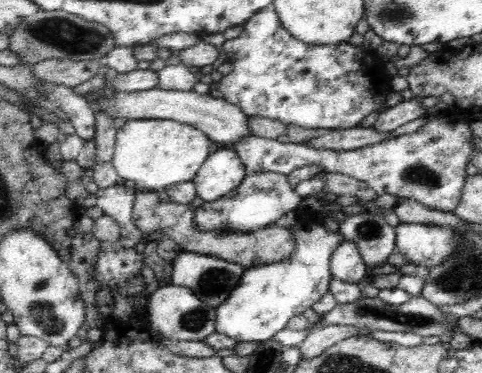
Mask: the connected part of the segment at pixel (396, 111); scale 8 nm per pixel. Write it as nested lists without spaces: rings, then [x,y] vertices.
[[[420,99],[409,101],[403,100],[398,105],[390,107],[383,112],[380,111],[378,120],[371,126],[375,132],[392,132],[405,123],[419,119],[426,114],[427,110],[421,105]]]

